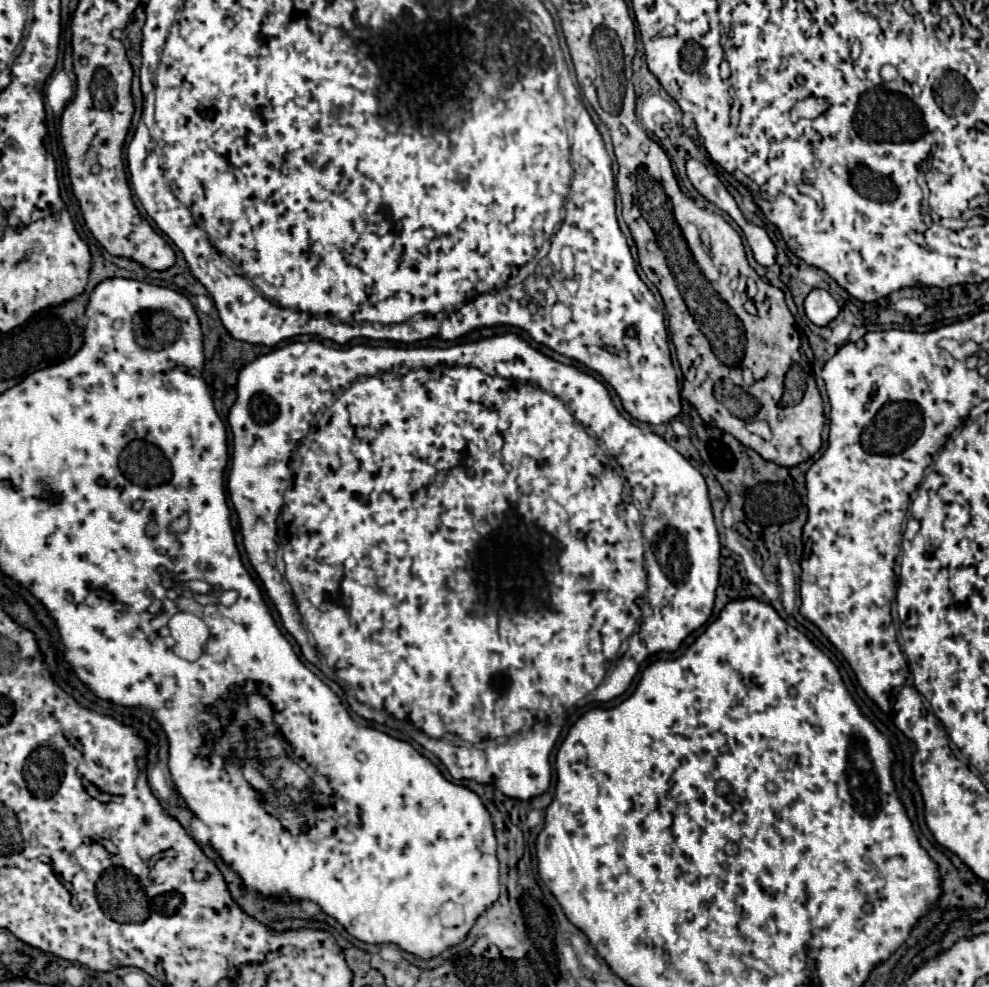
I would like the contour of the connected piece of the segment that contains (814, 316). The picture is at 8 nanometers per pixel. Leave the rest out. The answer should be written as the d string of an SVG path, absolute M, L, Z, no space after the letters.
M812 290L806 300L804 300L804 310L806 316L816 324L816 326L828 326L840 312L838 302L830 296L828 290Z

